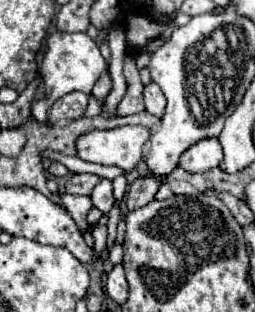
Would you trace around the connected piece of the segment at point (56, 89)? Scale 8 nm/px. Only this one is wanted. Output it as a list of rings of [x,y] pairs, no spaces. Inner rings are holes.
[[[54,32],[54,34],[50,34],[46,40],[46,54],[44,54],[44,60],[40,66],[40,74],[42,74],[44,86],[46,86],[46,98],[44,98],[44,102],[32,104],[32,116],[38,122],[44,122],[48,108],[58,98],[74,92],[74,90],[90,94],[96,80],[106,72],[108,72],[108,64],[104,60],[104,56],[100,54],[98,44],[88,34],[80,34],[80,32],[76,32],[76,34]]]

